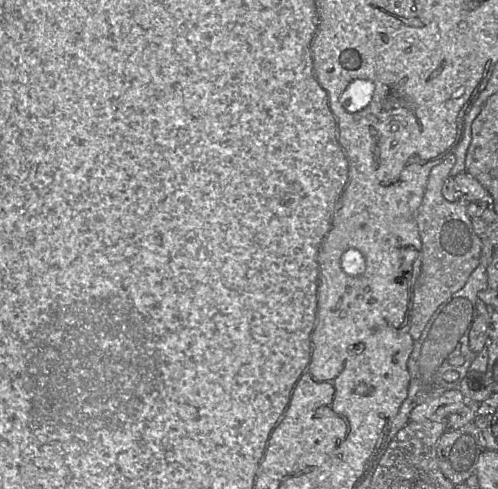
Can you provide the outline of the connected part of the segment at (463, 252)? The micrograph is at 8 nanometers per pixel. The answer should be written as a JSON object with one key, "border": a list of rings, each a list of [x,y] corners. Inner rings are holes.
{"border":[[[450,154],[440,164],[432,168],[422,203],[417,210],[416,221],[422,241],[422,265],[420,275],[414,287],[411,315],[410,335],[415,341],[420,338],[437,309],[453,294],[463,288],[470,275],[480,264],[482,240],[474,232],[472,218],[467,213],[467,203],[463,201],[449,202],[442,194],[443,183],[450,176],[450,171],[455,163],[455,155]]]}

